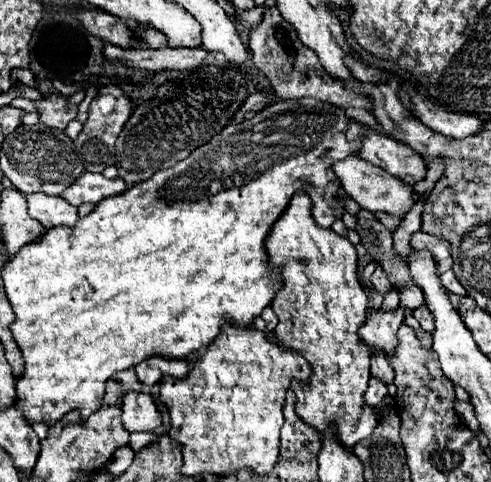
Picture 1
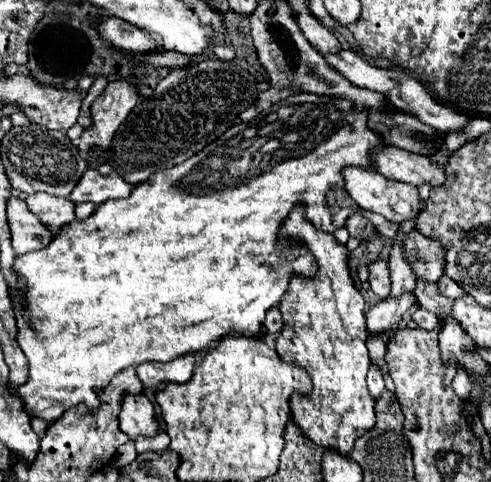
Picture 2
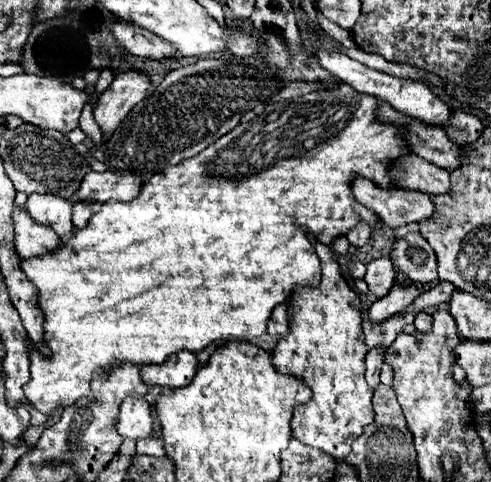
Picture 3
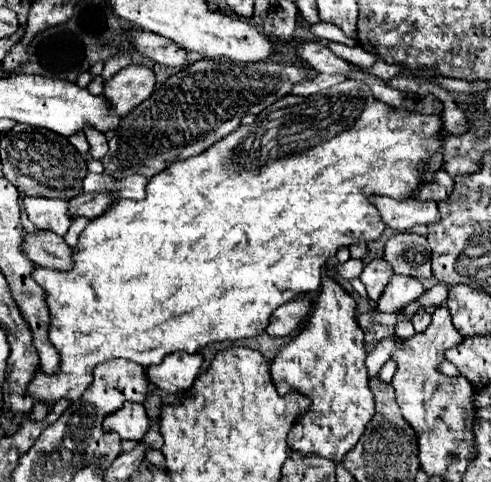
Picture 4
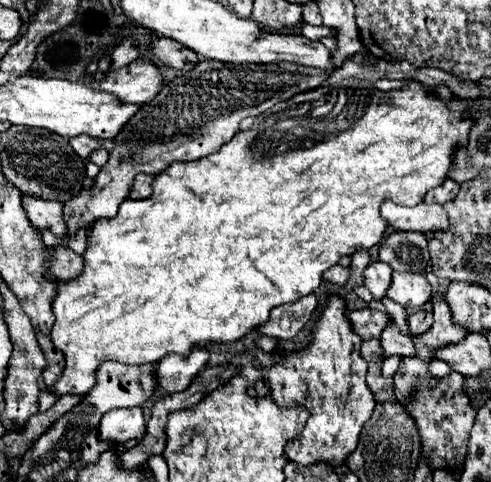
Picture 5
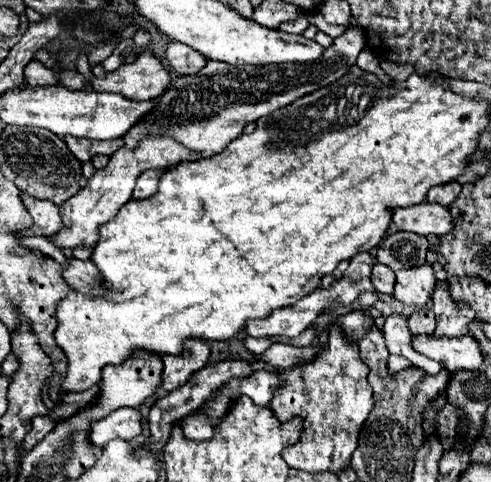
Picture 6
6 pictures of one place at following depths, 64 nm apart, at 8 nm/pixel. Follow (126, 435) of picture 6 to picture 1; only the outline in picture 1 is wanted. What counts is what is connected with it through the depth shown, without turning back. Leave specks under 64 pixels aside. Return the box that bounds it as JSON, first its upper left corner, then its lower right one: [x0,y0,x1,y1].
[122,392,162,432]

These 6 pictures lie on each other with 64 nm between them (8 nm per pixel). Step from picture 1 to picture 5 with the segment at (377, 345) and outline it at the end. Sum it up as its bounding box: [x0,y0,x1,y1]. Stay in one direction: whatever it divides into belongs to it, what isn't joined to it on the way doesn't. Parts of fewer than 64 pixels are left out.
[386,272,432,308]

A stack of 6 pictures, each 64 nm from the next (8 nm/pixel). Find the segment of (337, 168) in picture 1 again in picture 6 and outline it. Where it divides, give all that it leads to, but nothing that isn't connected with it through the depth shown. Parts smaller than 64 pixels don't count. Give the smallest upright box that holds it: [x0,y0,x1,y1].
[390,202,452,236]

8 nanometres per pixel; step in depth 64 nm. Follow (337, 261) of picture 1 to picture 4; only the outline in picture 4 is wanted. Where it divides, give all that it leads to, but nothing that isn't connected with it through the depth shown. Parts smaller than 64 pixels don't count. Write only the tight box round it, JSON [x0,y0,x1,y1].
[270,272,374,462]

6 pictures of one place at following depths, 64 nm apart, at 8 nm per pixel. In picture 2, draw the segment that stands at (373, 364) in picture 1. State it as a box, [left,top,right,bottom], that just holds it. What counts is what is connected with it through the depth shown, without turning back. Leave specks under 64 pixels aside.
[366,332,394,378]

